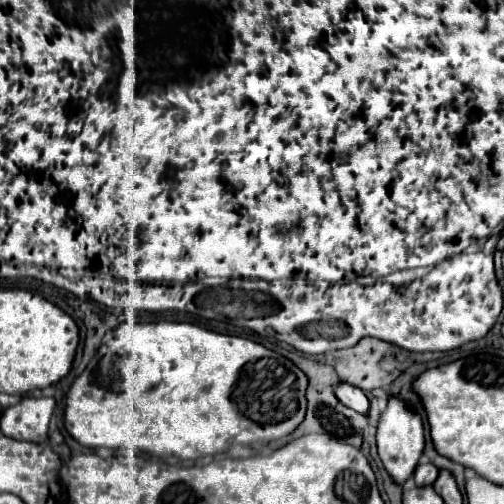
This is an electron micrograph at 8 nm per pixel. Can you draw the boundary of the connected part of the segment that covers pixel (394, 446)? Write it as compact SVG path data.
M391 399L387 409L383 411L377 427L377 447L379 447L379 457L385 467L385 471L393 477L397 485L403 485L409 481L415 473L415 467L419 465L419 457L425 447L425 437L423 437L423 423L421 417L411 413L407 405L399 399Z

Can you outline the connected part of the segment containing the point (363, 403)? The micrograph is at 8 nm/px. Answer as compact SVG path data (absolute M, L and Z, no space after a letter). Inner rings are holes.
M341 383L341 385L337 385L337 397L341 399L341 403L351 407L353 411L369 415L369 399L367 399L367 395L361 389Z

